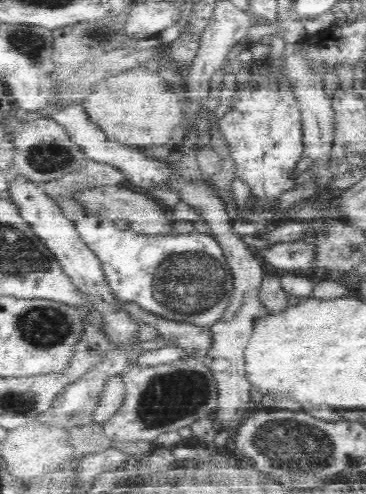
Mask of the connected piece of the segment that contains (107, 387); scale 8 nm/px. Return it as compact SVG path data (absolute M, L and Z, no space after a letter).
M110 376L104 384L95 412L90 422L103 425L108 423L125 402L125 383L123 376Z

